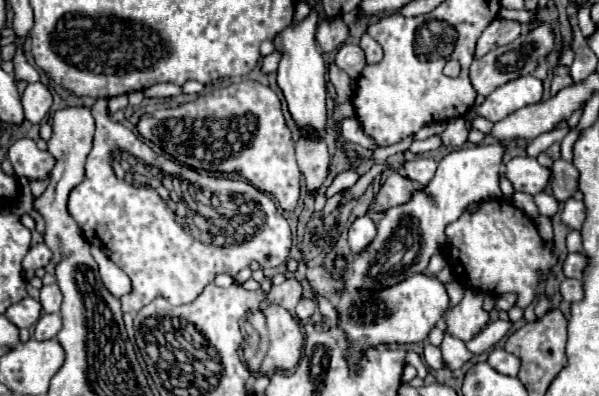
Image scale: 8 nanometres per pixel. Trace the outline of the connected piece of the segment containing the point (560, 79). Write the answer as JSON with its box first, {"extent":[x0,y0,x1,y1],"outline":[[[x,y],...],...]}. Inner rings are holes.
{"extent":[552,66,572,94],"outline":[[[558,66],[556,72],[554,72],[554,78],[552,78],[552,94],[556,94],[560,88],[564,88],[568,84],[572,84],[572,78],[568,74],[568,68]]]}

